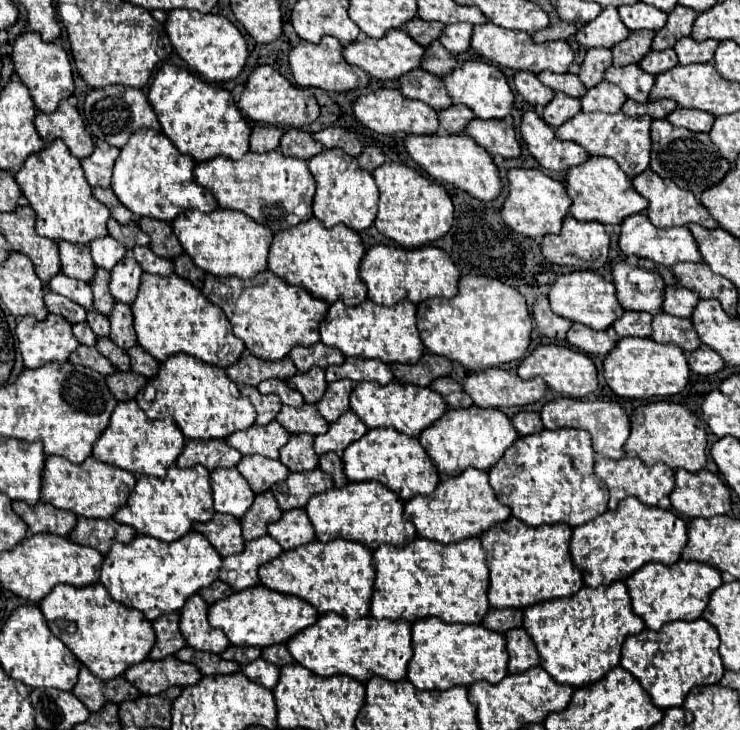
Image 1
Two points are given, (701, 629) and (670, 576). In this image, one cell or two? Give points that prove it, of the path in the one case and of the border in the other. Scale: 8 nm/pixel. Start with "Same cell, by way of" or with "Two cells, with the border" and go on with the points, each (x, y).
Two cells, with the border (646, 629), (659, 631), (664, 625), (668, 624), (669, 622), (692, 622), (693, 620), (697, 620), (697, 618), (702, 617)

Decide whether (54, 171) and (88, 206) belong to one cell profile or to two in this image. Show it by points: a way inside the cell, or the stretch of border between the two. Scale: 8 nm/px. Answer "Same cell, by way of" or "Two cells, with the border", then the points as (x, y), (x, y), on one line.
Same cell, by way of (68, 192)

